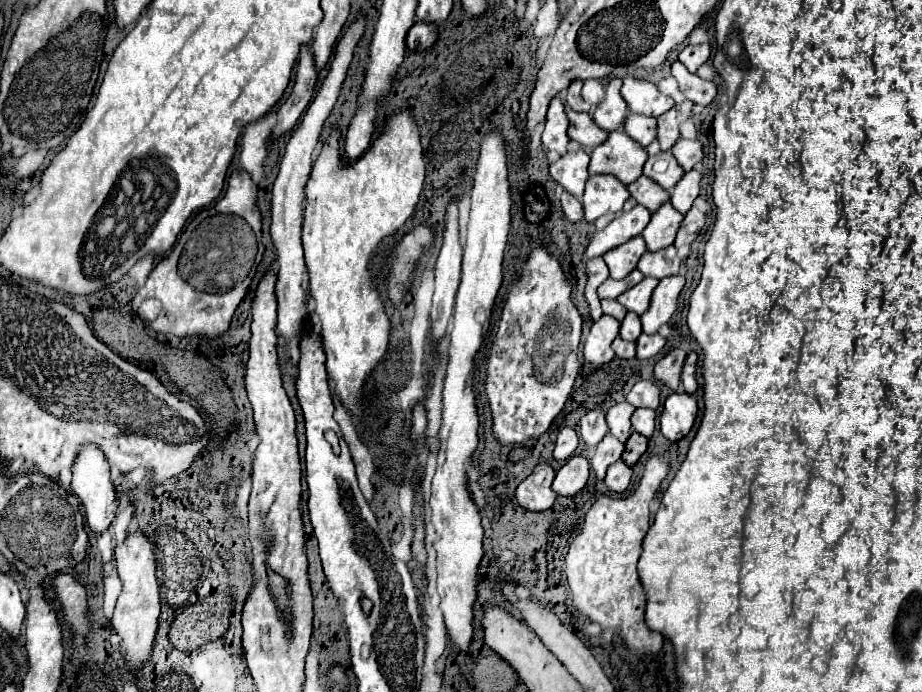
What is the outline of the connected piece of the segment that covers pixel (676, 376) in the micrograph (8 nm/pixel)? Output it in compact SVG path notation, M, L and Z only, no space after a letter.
M672 349L666 357L662 357L654 365L654 379L666 385L668 389L676 391L680 385L680 373L682 373L682 363L686 359L686 351L682 349Z

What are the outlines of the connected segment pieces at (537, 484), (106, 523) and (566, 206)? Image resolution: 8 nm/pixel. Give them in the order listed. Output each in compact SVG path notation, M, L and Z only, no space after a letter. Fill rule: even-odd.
M546 463L534 467L534 471L516 487L514 497L522 509L546 511L556 501L556 493L550 489L554 479L554 469Z
M86 445L86 447L80 449L78 459L76 459L74 467L72 467L72 491L76 493L76 497L84 505L84 513L86 513L86 521L88 521L90 531L94 535L102 535L110 527L110 523L114 519L114 513L118 509L118 501L116 501L114 485L110 481L108 461L104 459L102 451L96 445Z
M564 191L562 197L560 197L560 203L562 203L562 211L564 211L564 215L566 215L568 221L576 223L576 221L582 219L582 215L584 215L584 211L582 211L582 203L580 203L574 195L570 195L570 193Z

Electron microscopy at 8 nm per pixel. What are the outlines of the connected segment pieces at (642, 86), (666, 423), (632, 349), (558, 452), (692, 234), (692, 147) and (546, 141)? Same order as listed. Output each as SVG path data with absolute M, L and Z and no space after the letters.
M624 77L622 97L626 99L630 113L648 115L648 117L660 117L676 105L674 99L660 93L654 83L640 81L634 77Z
M672 393L664 401L664 411L660 415L662 435L672 443L680 441L692 429L694 419L696 419L696 411L698 411L698 403L690 395Z
M620 337L614 339L612 349L614 349L616 357L620 357L620 359L632 359L632 357L636 355L636 343L624 341L624 339L620 339Z
M572 427L560 429L558 439L556 439L556 447L554 447L554 451L552 451L552 457L554 457L556 461L566 461L568 457L574 455L578 443L580 443L580 439L578 439L578 435L576 435L576 431L574 431Z
M692 207L684 215L684 221L682 221L680 229L678 229L678 235L676 235L678 241L682 241L682 243L694 241L700 235L700 231L704 229L704 223L706 223L706 215L702 211L698 211L696 207Z
M680 139L670 151L676 157L676 161L684 167L684 171L692 171L694 165L700 163L702 157L704 157L704 149L702 149L702 143L700 141Z
M556 95L548 107L546 127L542 133L542 145L548 151L556 151L558 155L564 155L570 143L566 129L568 129L568 117L564 113L564 103L562 103L562 97Z

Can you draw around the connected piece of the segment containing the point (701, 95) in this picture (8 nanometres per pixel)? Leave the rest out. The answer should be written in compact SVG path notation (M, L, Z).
M680 61L672 63L672 75L680 83L680 91L696 105L708 105L716 97L716 85L712 81L706 81L698 77L696 73L690 73Z

